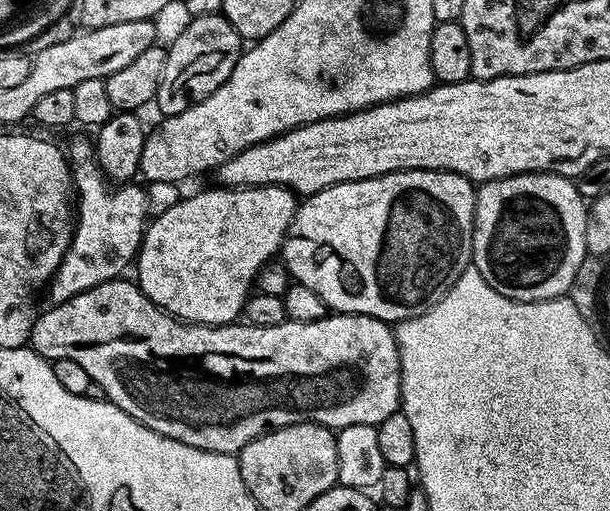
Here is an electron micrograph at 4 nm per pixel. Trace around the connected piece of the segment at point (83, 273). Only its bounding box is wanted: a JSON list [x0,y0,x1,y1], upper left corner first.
[48,140,150,305]

